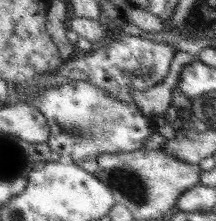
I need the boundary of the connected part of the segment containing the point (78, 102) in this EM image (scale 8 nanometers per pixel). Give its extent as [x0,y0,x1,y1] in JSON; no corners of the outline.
[33,82,157,162]

